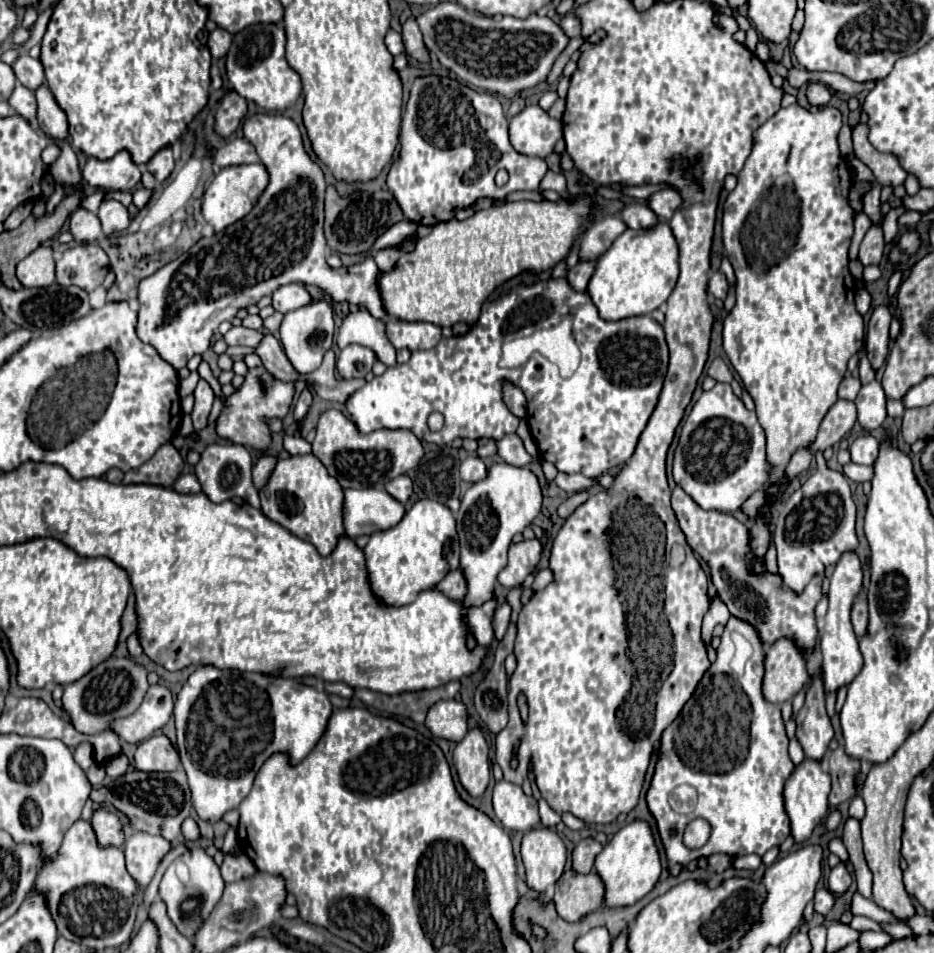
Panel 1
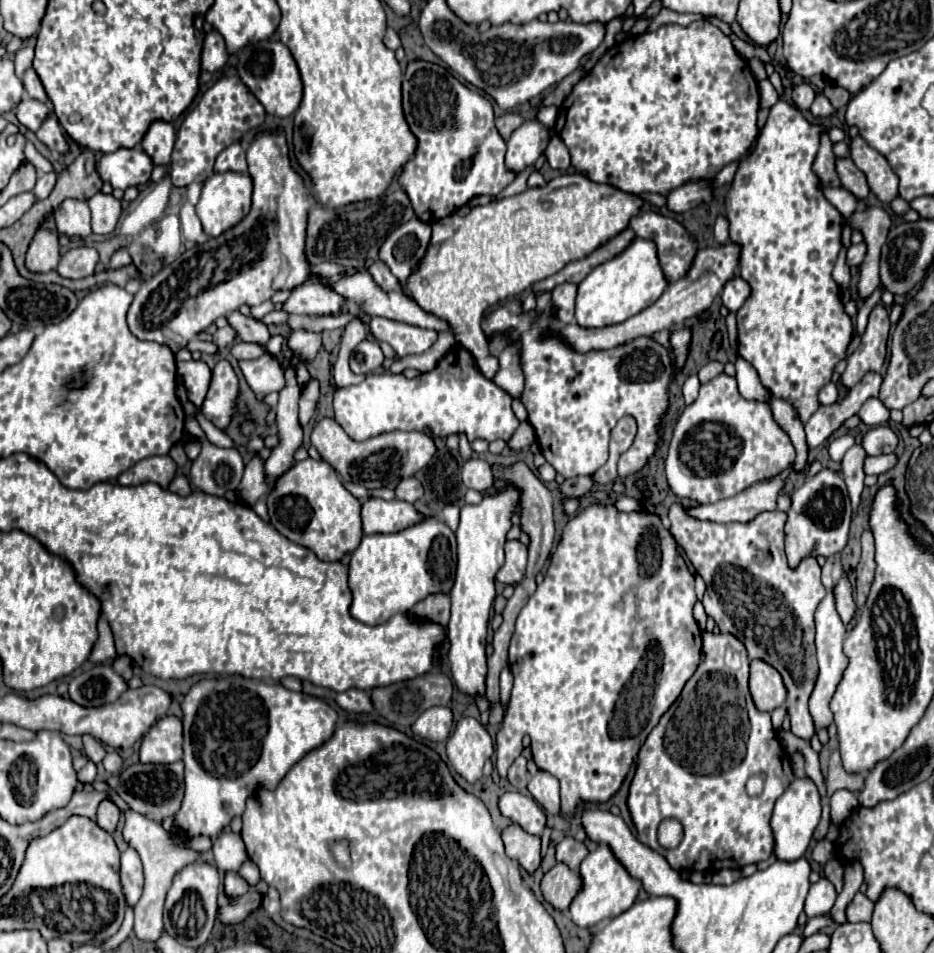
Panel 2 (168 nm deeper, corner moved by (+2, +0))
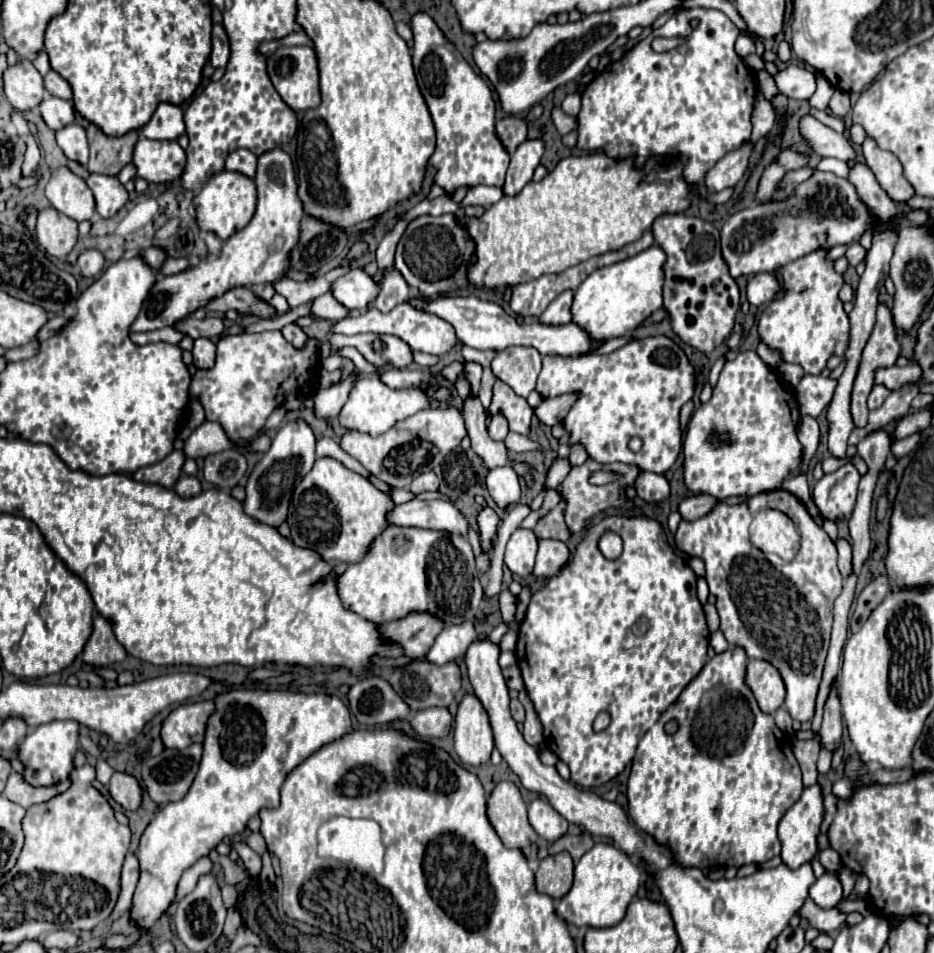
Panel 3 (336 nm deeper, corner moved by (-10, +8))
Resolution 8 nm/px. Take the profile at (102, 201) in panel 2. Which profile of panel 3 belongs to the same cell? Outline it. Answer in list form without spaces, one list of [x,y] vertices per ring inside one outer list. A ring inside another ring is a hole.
[[[90,174],[86,178],[88,188],[94,192],[96,198],[96,212],[102,218],[112,218],[126,202],[128,192],[114,176],[102,176],[102,174]]]

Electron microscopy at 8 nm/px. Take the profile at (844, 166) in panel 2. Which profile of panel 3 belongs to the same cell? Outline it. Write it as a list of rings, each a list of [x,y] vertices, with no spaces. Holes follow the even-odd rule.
[[[804,116],[800,120],[802,138],[810,144],[810,148],[820,156],[834,156],[848,164],[856,162],[856,152],[850,140],[844,134],[830,130],[828,126],[820,124],[814,116]]]

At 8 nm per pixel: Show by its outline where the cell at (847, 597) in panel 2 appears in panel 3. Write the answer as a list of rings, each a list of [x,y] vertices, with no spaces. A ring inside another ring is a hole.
[[[838,540],[836,548],[838,548],[838,568],[840,568],[840,574],[844,578],[848,578],[852,574],[852,548],[850,548],[850,544],[846,540]]]

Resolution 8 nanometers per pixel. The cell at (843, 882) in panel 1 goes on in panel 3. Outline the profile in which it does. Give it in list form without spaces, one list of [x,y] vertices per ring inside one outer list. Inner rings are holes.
[[[826,872],[820,876],[812,886],[810,886],[810,898],[820,906],[820,908],[832,908],[842,900],[842,884],[840,880]]]

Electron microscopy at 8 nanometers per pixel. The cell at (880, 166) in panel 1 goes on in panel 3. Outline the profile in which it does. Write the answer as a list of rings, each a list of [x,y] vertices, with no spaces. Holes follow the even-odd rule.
[[[870,136],[864,140],[862,148],[864,148],[864,160],[868,168],[874,172],[876,180],[888,192],[888,196],[892,196],[892,200],[896,202],[910,200],[914,196],[914,188],[904,178],[900,160],[892,152],[882,150]]]

